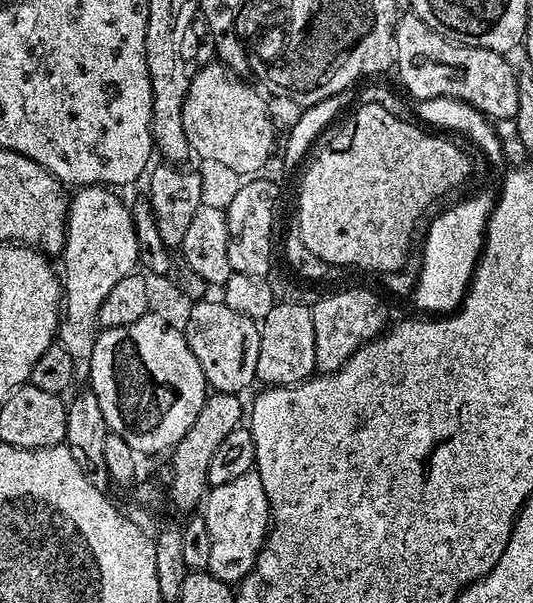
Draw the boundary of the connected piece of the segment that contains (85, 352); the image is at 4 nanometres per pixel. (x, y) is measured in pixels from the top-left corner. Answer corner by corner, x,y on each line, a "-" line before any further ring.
103,185
81,187
73,193
67,207
66,242
62,253
65,300
56,338
72,356
74,376
78,380
90,377
90,358
95,350
99,327
98,312
104,297
117,281
133,273
138,263
138,245
130,206
115,194

